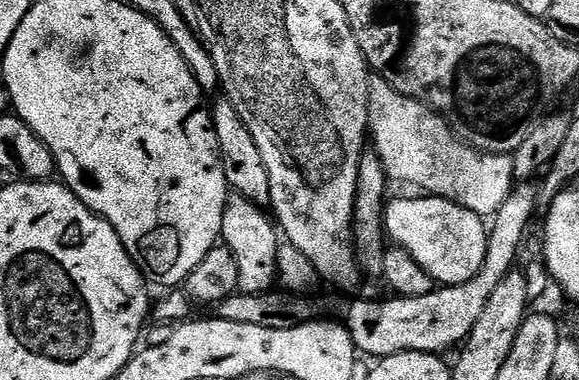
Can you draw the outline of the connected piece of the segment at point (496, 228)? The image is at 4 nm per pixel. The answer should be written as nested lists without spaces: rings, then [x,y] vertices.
[[[523,181],[511,188],[505,205],[493,217],[487,233],[487,255],[483,259],[481,269],[469,281],[458,285],[439,285],[434,291],[425,293],[425,297],[390,297],[384,303],[375,299],[355,299],[343,307],[342,322],[345,324],[349,337],[353,337],[356,352],[372,355],[372,360],[387,359],[390,355],[405,353],[406,351],[426,351],[428,353],[444,353],[450,347],[458,348],[467,338],[467,334],[477,325],[481,313],[485,313],[485,305],[489,305],[489,297],[505,281],[505,277],[516,270],[519,250],[527,239],[527,226],[535,215],[535,210],[541,207],[541,191],[534,182]]]

